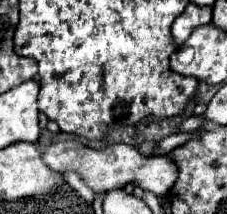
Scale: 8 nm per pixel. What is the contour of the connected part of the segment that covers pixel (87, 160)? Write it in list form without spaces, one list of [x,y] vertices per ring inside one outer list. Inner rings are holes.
[[[57,142],[51,146],[39,144],[39,150],[43,154],[45,164],[51,170],[55,170],[55,172],[75,170],[85,180],[85,184],[91,190],[95,190],[97,194],[105,194],[109,190],[125,188],[127,184],[133,184],[133,186],[139,186],[155,196],[165,196],[177,178],[177,166],[169,156],[147,158],[147,156],[139,154],[137,148],[127,146],[127,144],[113,144],[103,150],[93,150],[93,148],[77,146],[75,142]]]

